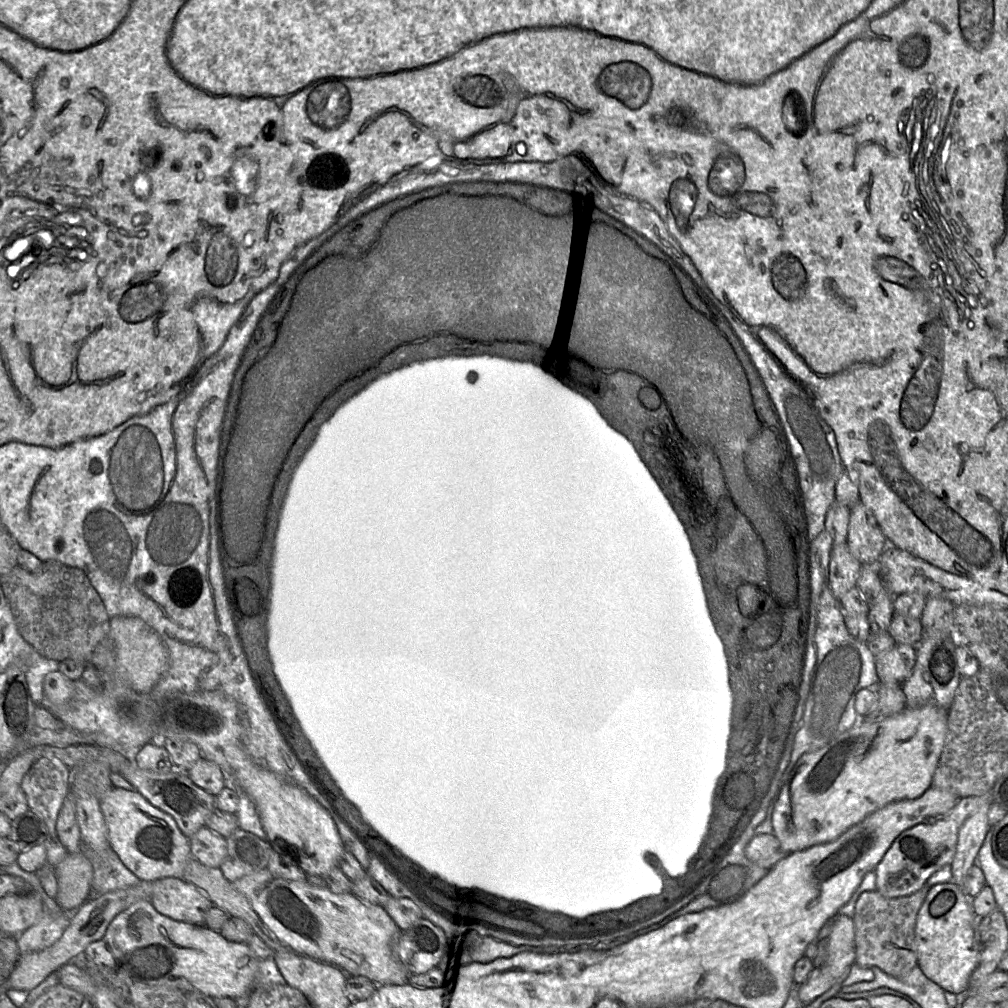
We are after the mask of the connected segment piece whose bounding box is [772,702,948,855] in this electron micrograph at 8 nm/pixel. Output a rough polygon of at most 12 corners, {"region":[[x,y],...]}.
{"region":[[948,710],[859,721],[803,754],[772,812],[787,855],[931,785]]}

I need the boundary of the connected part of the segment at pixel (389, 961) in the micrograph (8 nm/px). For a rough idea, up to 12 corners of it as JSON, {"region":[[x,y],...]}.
{"region":[[274,877],[234,882],[288,949],[403,985],[382,906]]}

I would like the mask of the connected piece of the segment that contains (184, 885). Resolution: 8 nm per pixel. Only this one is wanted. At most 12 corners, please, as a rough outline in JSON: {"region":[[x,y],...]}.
{"region":[[154,881],[150,902],[161,915],[204,926],[214,905],[195,885]]}

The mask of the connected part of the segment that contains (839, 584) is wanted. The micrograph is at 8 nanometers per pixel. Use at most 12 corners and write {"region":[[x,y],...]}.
{"region":[[846,543],[833,544],[829,581],[836,599],[856,586],[861,564]]}

